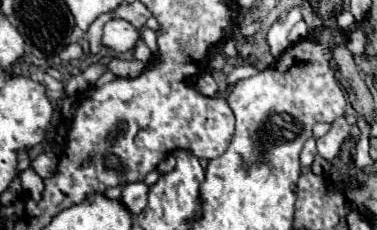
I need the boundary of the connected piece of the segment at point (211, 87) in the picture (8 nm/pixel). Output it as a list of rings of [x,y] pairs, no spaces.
[[[202,73],[202,75],[198,75],[194,87],[196,87],[200,93],[208,95],[208,97],[214,97],[214,95],[218,93],[218,83],[214,81],[212,73]]]

